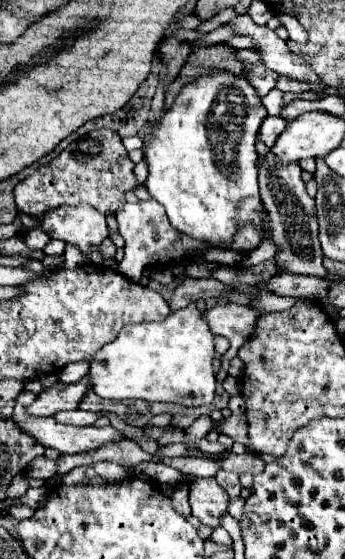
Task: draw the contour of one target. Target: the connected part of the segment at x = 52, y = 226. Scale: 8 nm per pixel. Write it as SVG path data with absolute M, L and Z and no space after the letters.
M91 204L61 206L41 216L41 230L51 238L79 246L87 256L97 254L97 246L109 236L105 216Z

